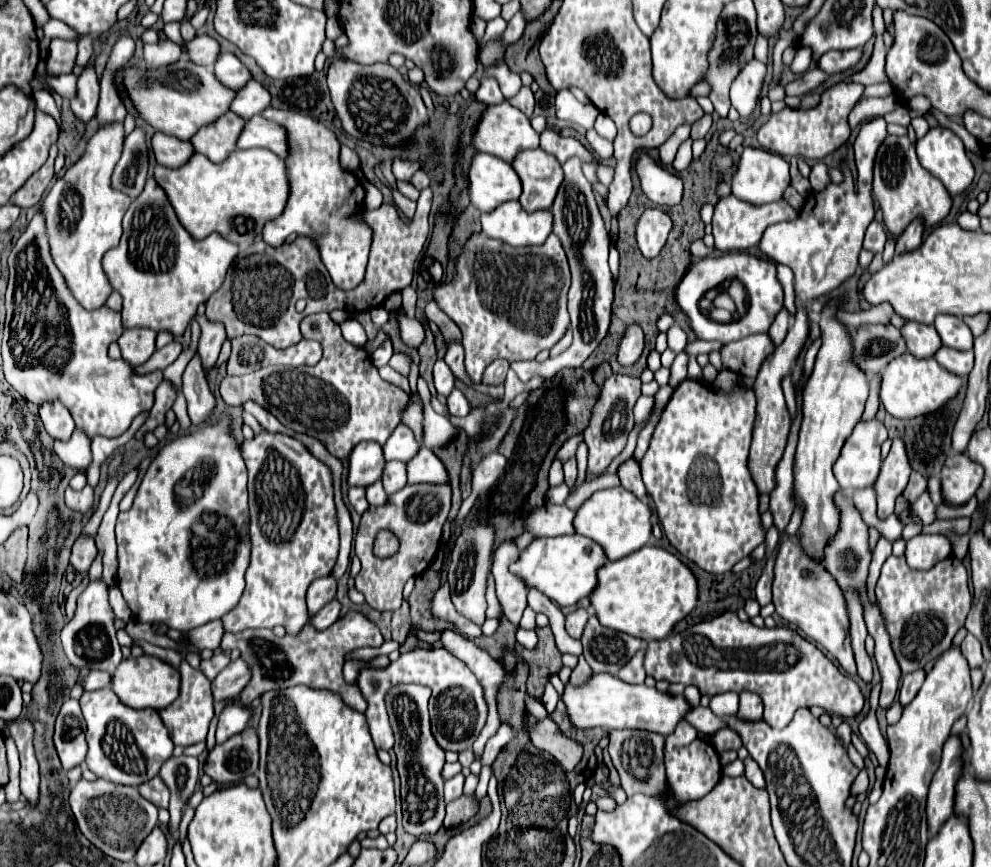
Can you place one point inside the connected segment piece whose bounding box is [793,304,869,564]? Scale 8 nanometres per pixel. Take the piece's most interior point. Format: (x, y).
(834, 398)

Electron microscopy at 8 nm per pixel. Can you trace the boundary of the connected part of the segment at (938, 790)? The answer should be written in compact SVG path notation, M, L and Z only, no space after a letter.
M957 736L949 738L943 746L943 756L927 794L927 824L929 834L935 836L939 828L953 814L953 796L957 776L961 776L961 740Z

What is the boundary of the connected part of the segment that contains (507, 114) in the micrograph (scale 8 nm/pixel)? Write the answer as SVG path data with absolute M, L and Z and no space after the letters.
M503 102L499 106L487 106L483 110L477 130L473 134L473 148L477 152L487 152L505 162L511 162L517 152L527 148L539 148L539 134L531 128L529 118L521 110L513 108L509 102Z

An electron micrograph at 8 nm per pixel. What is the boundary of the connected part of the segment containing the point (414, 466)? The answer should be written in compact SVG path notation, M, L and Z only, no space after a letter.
M421 446L421 450L407 462L407 484L443 484L449 482L443 462L435 456L433 450Z

